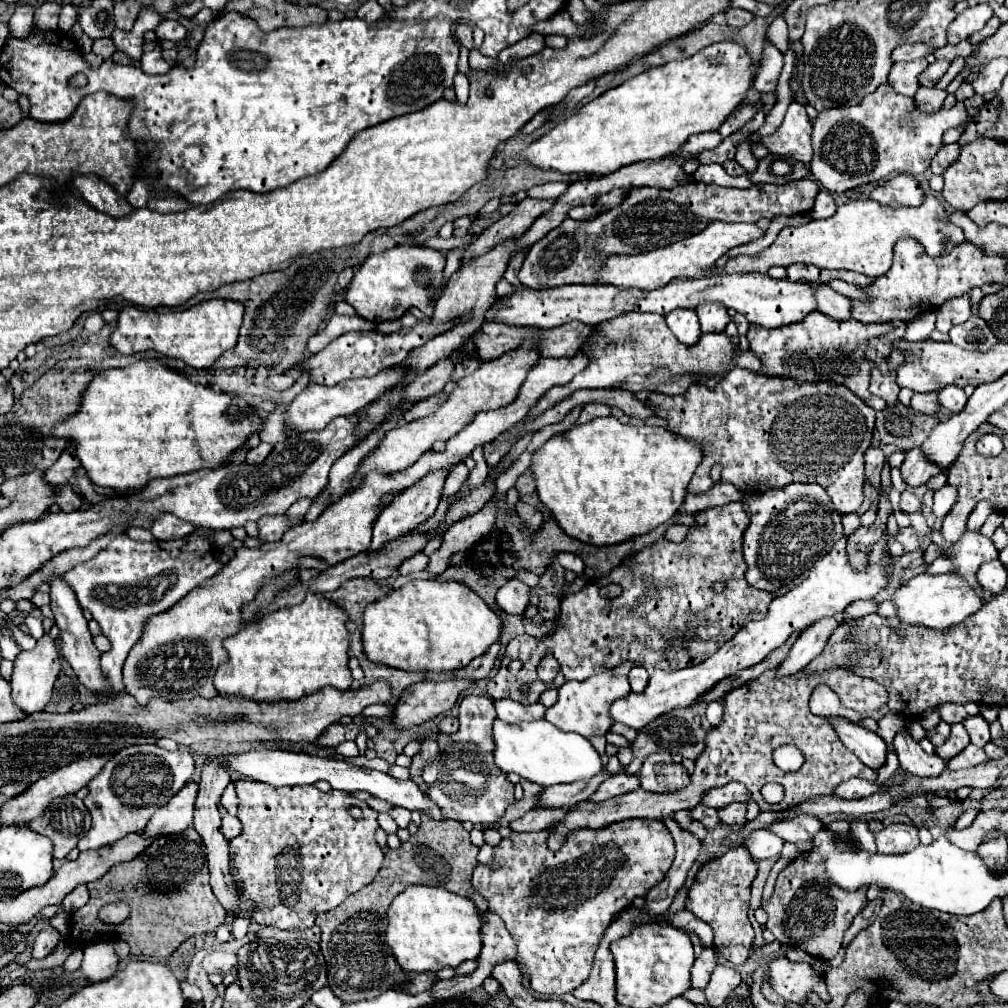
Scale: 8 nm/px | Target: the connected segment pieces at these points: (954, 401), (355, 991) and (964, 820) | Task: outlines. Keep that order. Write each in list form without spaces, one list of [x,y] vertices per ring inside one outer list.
[[[949,385],[939,391],[939,405],[951,413],[959,413],[967,403],[967,395],[961,387]]]
[[[421,815],[421,825],[415,835],[409,837],[401,845],[401,849],[389,849],[385,853],[383,867],[377,877],[349,895],[339,907],[325,911],[317,917],[317,925],[321,927],[321,953],[327,963],[329,989],[343,1003],[353,1003],[359,999],[373,999],[379,993],[391,989],[391,985],[399,979],[411,979],[405,987],[409,993],[429,991],[433,983],[437,983],[437,973],[421,973],[421,975],[405,975],[397,961],[393,959],[387,943],[385,943],[385,911],[391,901],[409,885],[437,885],[445,887],[457,895],[463,895],[475,903],[475,907],[485,913],[487,901],[471,885],[471,873],[477,867],[479,849],[469,841],[469,831],[463,829],[459,821],[441,821],[429,819],[429,815]]]
[[[969,808],[961,817],[957,819],[953,828],[955,830],[963,830],[972,824],[975,817],[978,814],[978,810],[976,808]]]

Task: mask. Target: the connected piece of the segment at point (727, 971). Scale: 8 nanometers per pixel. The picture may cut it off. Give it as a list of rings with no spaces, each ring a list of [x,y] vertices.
[[[717,963],[715,969],[713,969],[713,973],[711,973],[709,983],[701,991],[707,997],[707,1005],[719,1007],[719,1005],[725,1003],[725,999],[729,997],[729,993],[735,987],[739,987],[739,983],[741,983],[741,975],[733,967]]]

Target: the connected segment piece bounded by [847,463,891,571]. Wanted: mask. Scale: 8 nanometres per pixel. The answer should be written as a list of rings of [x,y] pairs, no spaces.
[[[885,463],[883,473],[881,473],[881,483],[883,483],[883,491],[885,495],[879,501],[879,511],[877,511],[877,521],[871,527],[859,527],[855,533],[851,533],[847,537],[847,551],[849,551],[849,563],[855,571],[863,571],[867,567],[869,561],[869,547],[875,545],[881,539],[883,527],[887,523],[887,515],[891,513],[891,503],[887,499],[887,489],[891,485],[889,479],[889,465]]]

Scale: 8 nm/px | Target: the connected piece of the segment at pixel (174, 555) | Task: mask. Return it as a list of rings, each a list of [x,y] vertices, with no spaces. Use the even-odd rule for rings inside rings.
[[[195,527],[191,535],[175,541],[161,541],[161,545],[157,539],[141,543],[119,535],[93,559],[75,565],[75,569],[65,573],[65,581],[71,585],[75,595],[81,597],[83,609],[89,609],[93,615],[97,613],[97,623],[101,625],[103,635],[111,641],[111,649],[101,655],[101,671],[105,679],[113,683],[113,691],[123,691],[123,663],[141,637],[149,617],[169,611],[189,591],[223,569],[223,563],[215,555],[213,533],[213,529]],[[89,597],[97,597],[97,601]]]

